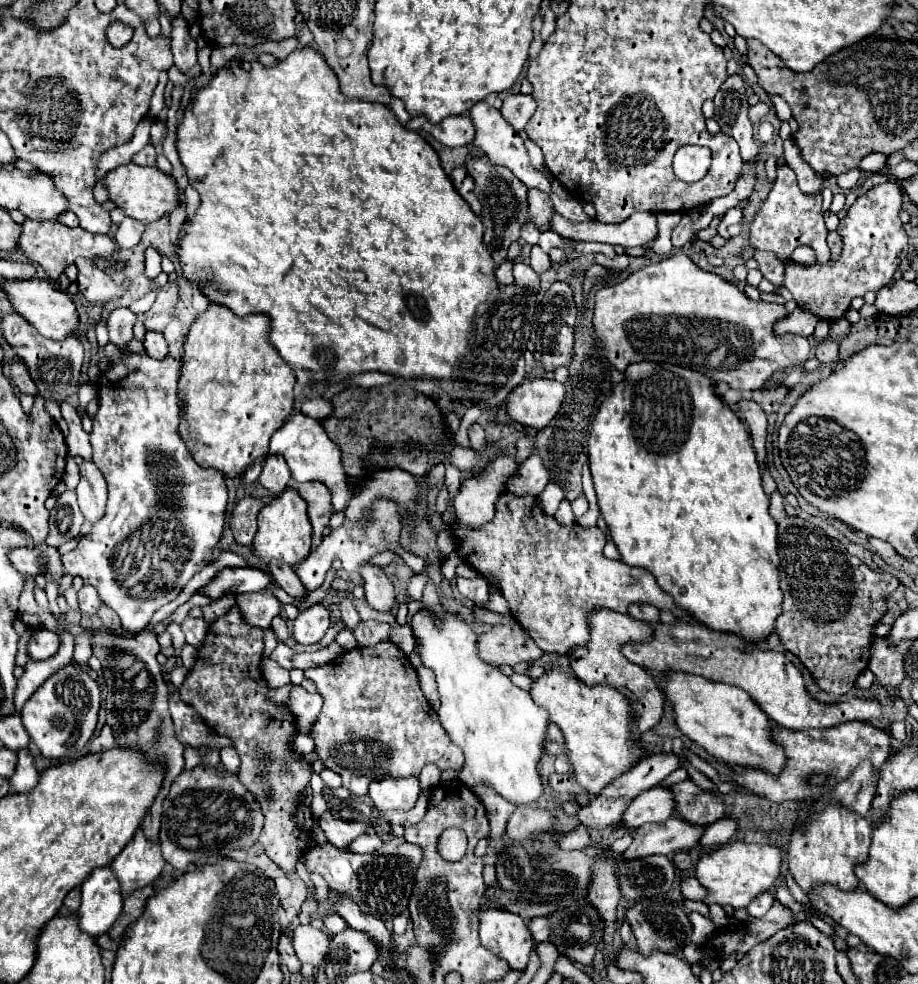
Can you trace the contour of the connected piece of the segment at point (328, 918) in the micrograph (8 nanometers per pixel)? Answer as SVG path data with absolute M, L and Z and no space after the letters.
M326 914L324 918L324 926L326 926L326 930L328 932L340 932L340 930L344 930L344 928L348 928L348 924L338 916L338 914Z

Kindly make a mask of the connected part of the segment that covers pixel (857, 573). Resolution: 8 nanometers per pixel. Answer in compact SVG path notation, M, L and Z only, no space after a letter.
M780 492L770 496L770 514L778 524L778 554L780 554L780 588L784 592L784 612L776 620L776 634L784 648L800 658L800 662L810 670L820 690L842 696L852 690L852 682L866 670L870 662L870 646L874 636L874 626L880 624L888 610L886 598L898 588L898 578L890 572L872 570L836 540L826 536L814 524L798 524L784 510L784 498Z

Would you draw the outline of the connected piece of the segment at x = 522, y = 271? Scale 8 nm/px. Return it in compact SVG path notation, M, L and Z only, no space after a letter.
M514 264L514 280L520 282L520 286L526 286L530 290L540 290L540 280L538 274L528 266L528 264Z

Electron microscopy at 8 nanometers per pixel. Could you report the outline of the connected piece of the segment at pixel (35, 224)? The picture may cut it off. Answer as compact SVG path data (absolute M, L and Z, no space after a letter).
M26 220L22 224L22 236L20 236L20 250L26 254L26 258L46 272L50 280L58 280L66 266L74 264L76 258L102 258L102 260L112 260L112 254L116 250L116 244L110 236L98 236L98 234L88 234L86 230L80 228L68 228L62 226L56 220Z

